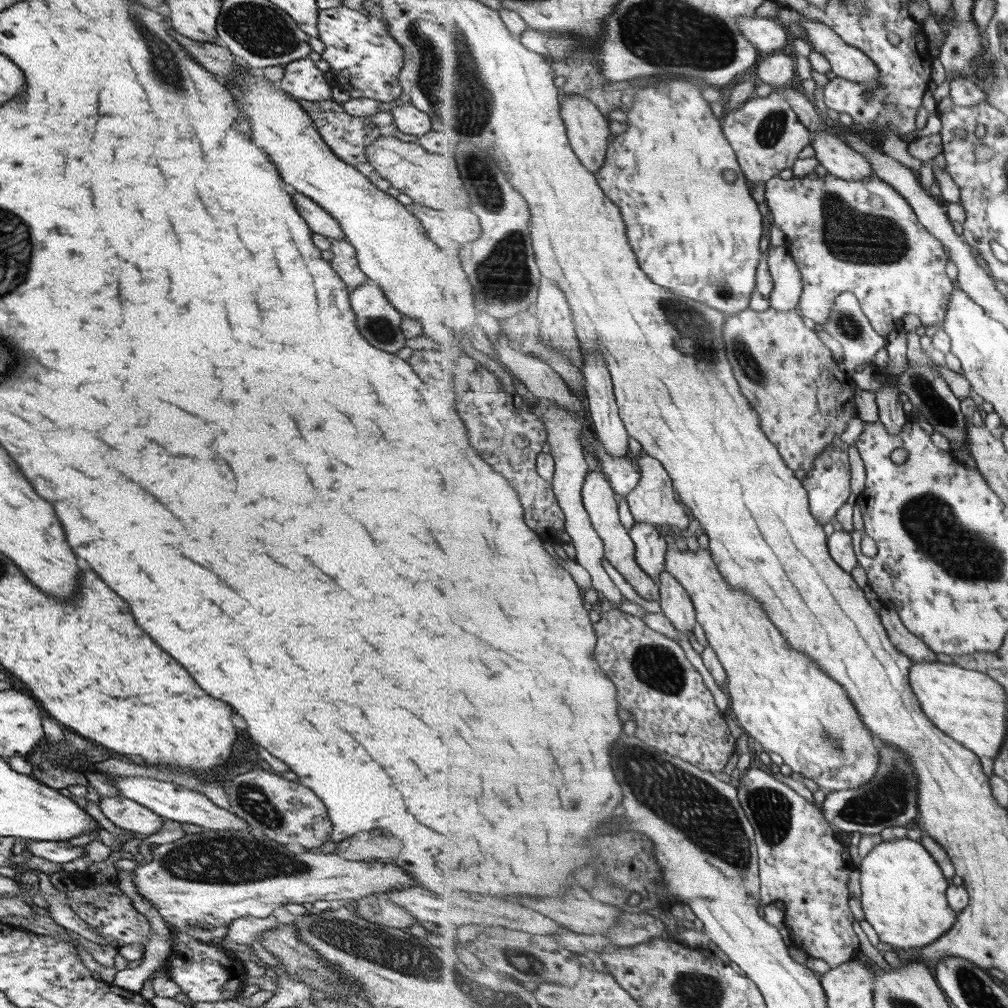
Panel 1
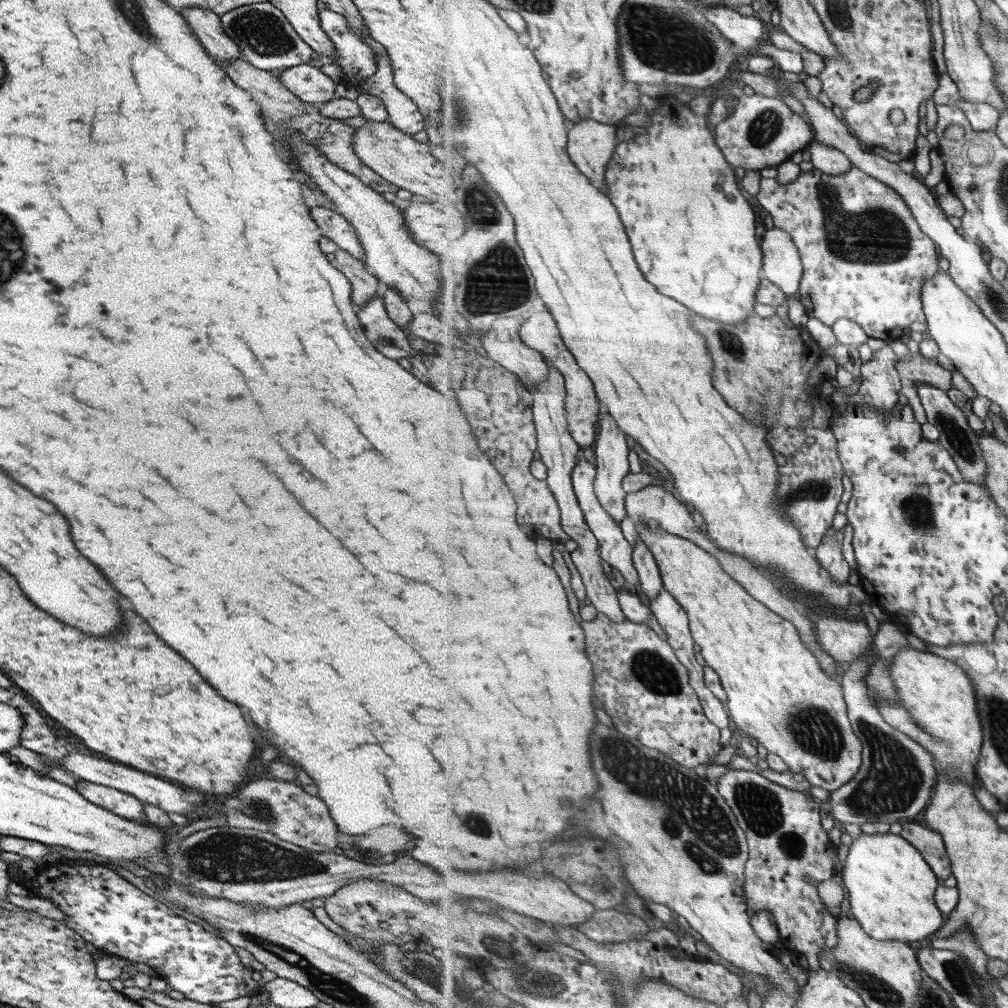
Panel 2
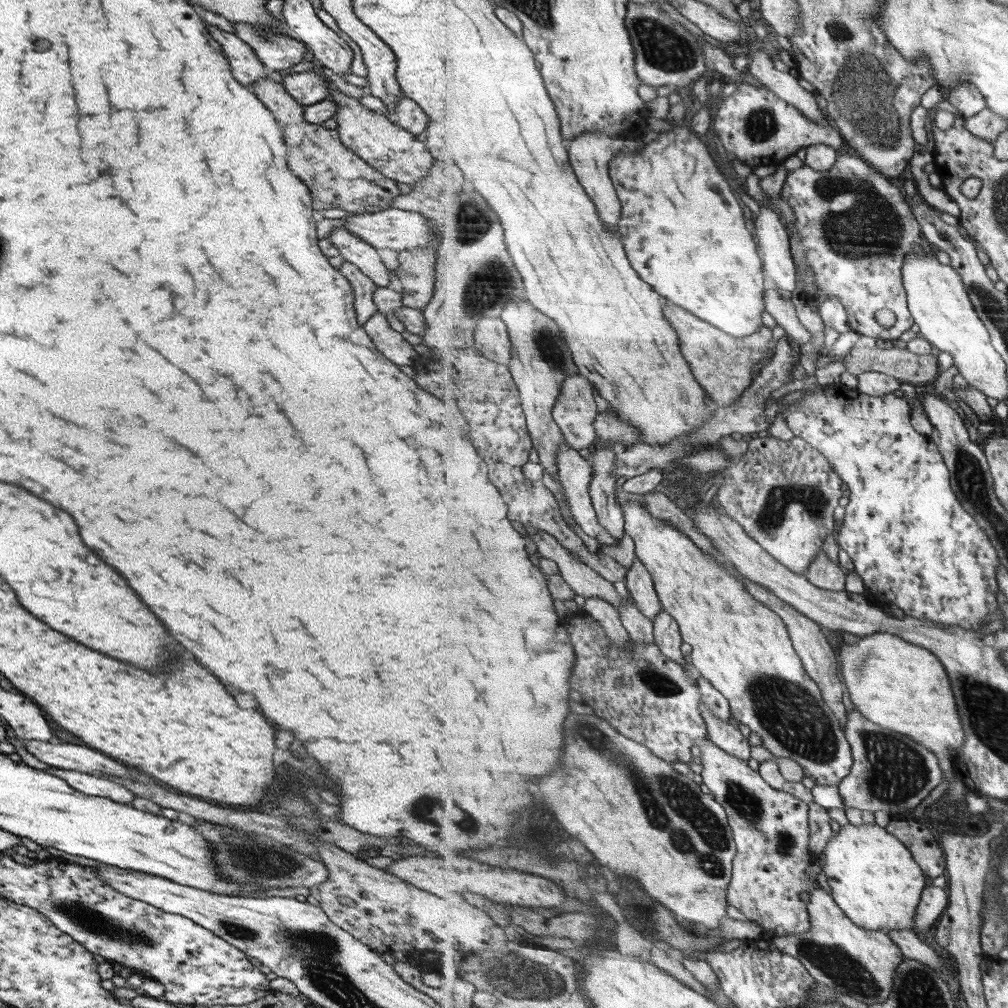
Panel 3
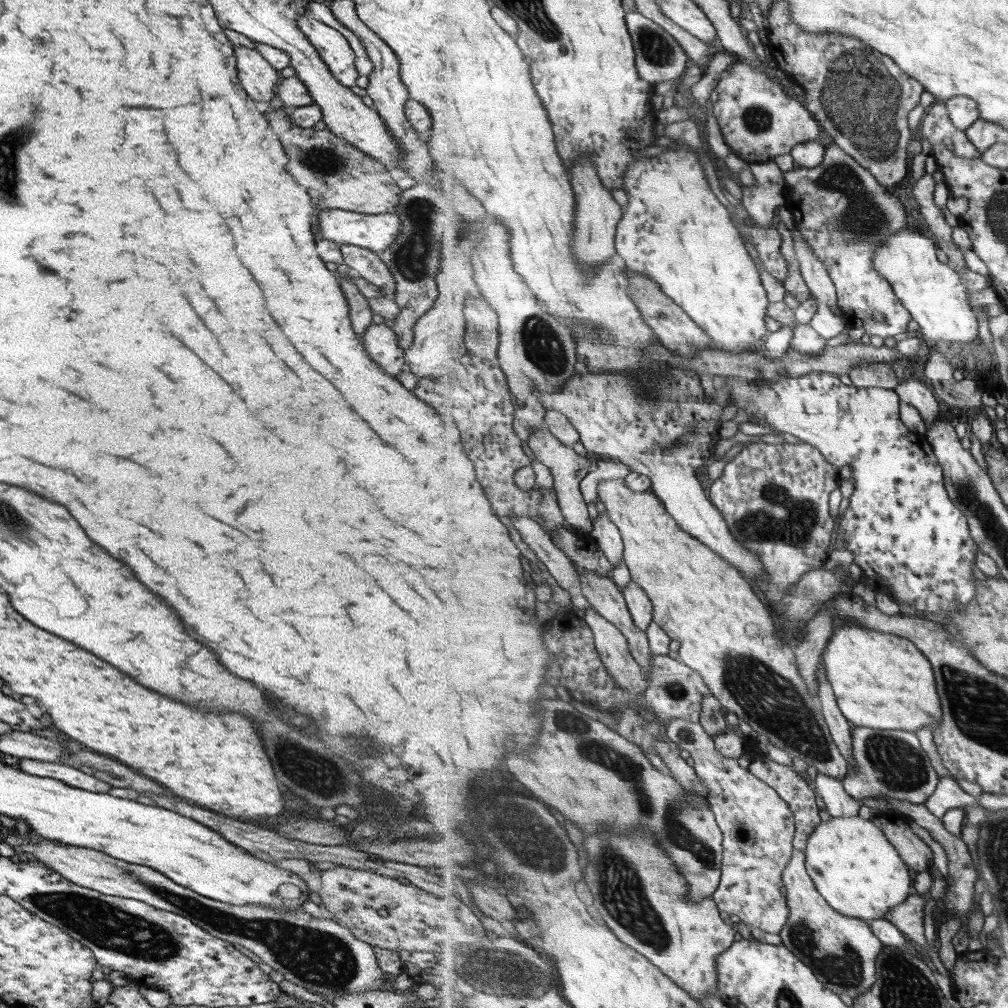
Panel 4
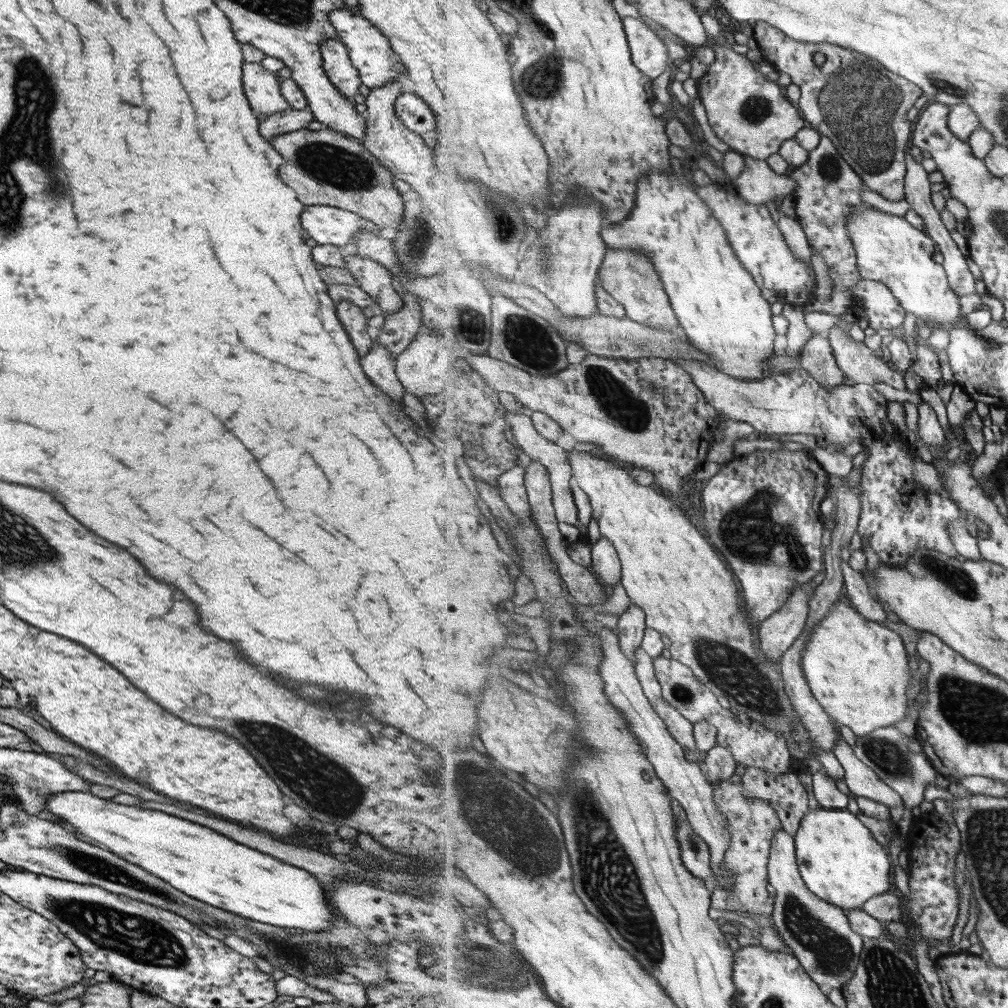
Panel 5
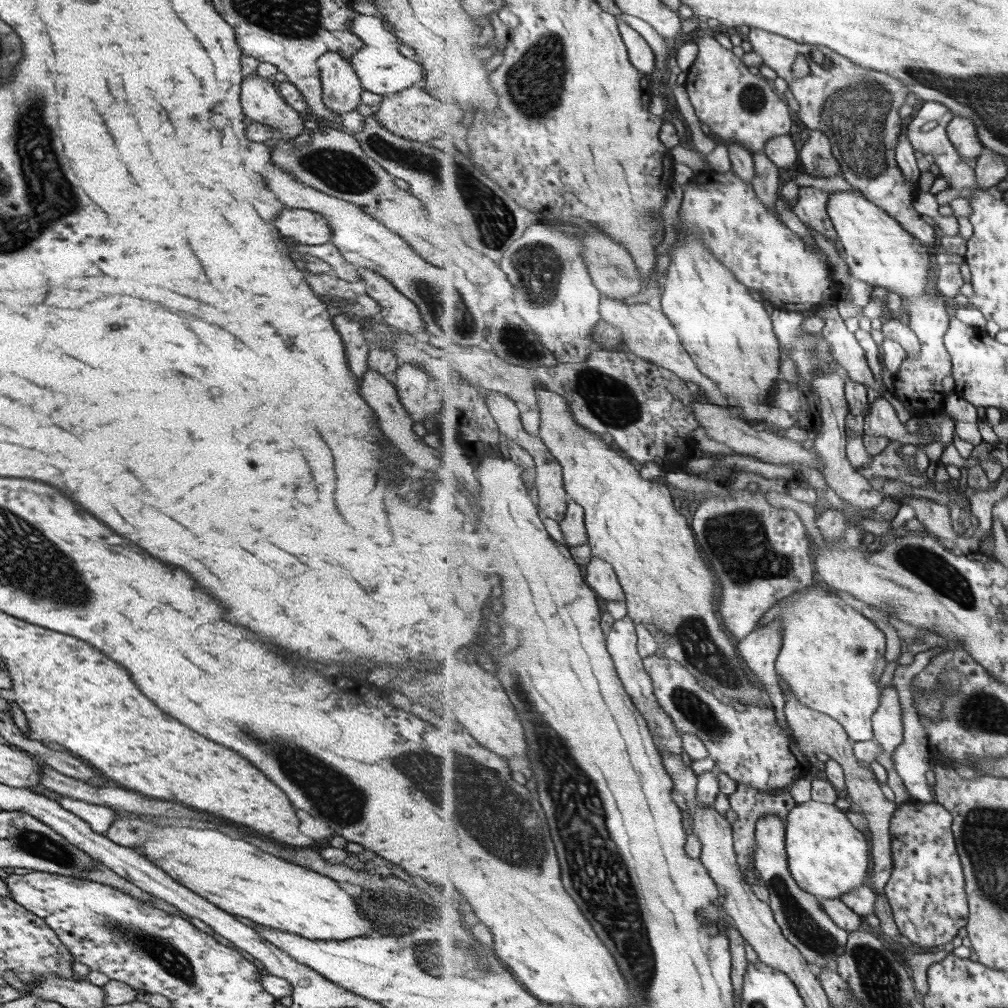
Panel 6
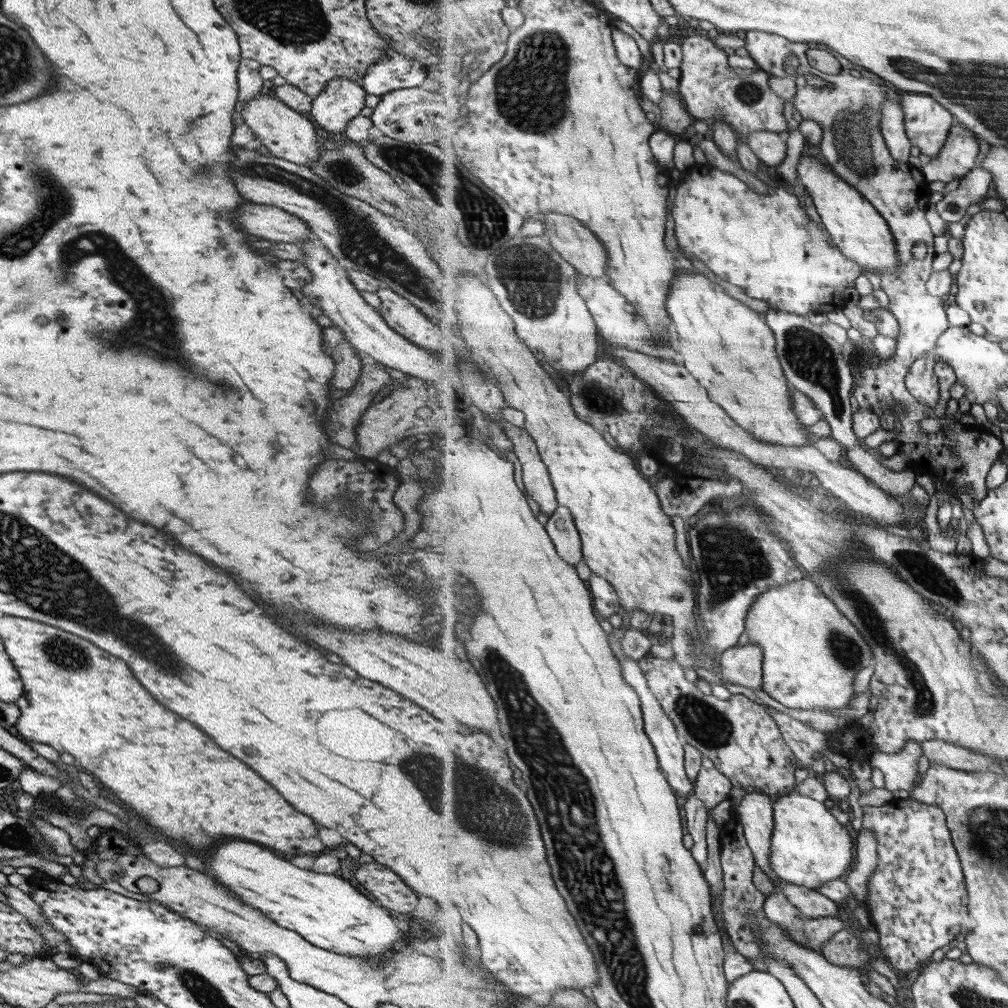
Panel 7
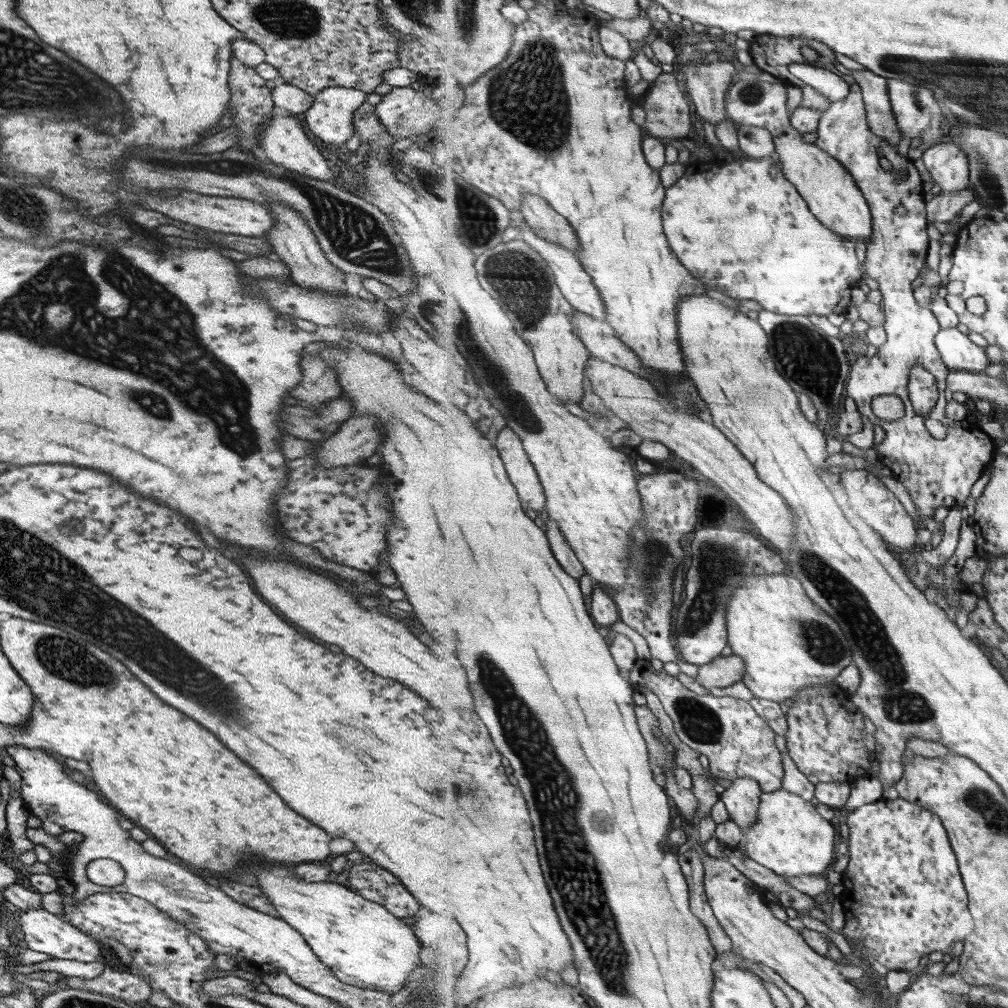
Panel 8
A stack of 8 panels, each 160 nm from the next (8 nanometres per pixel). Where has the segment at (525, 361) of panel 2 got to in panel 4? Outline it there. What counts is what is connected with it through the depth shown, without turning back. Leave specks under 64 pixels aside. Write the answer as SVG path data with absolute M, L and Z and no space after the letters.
M468 296L464 311L469 352L487 360L497 359L500 347L497 312L481 296Z

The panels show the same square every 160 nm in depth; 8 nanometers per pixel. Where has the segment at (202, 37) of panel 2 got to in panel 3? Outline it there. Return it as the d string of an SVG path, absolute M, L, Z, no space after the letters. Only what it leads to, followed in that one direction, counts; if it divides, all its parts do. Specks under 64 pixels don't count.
M207 25L206 29L209 36L221 48L223 57L229 63L231 76L237 83L245 87L255 80L267 78L268 71L245 42L239 40L233 33L225 32L216 26Z

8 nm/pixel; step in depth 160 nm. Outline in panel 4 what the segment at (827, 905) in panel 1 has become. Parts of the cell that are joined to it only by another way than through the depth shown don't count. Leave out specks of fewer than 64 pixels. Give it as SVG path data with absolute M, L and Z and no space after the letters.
M674 718L668 725L668 738L677 743L685 755L694 761L693 767L698 772L700 781L708 788L708 803L718 818L724 841L724 859L722 882L712 896L720 910L735 914L743 923L750 924L771 934L781 934L783 927L790 920L790 906L785 893L784 872L795 852L794 838L797 821L791 806L770 784L763 782L750 768L743 768L736 758L723 756L716 747L714 737L699 722L689 722Z

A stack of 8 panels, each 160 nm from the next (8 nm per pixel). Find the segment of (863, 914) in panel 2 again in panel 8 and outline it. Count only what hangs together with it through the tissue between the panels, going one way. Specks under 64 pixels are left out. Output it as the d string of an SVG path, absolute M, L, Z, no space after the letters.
M785 789L764 793L761 807L759 807L758 822L742 829L742 840L746 841L747 856L780 875L791 877L819 874L824 876L835 862L837 825L823 818L823 815L815 808L815 801L805 799Z

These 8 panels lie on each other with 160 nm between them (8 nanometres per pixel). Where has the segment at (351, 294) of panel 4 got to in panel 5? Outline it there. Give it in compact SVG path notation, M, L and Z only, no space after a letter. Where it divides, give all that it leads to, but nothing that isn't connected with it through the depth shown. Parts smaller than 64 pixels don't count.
M345 299L336 303L336 315L361 358L371 348L373 342L373 336L366 324L366 316L360 307Z

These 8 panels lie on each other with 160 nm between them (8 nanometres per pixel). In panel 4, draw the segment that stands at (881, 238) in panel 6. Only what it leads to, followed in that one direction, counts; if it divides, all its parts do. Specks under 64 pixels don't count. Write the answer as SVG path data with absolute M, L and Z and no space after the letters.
M905 228L886 238L882 248L874 253L874 265L877 271L890 280L895 294L912 314L932 347L944 348L961 342L971 347L975 357L979 356L982 344L973 343L979 336L979 322L972 304L969 304L971 293L950 262L939 262L938 247L934 238Z

